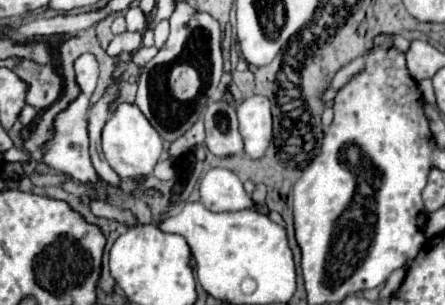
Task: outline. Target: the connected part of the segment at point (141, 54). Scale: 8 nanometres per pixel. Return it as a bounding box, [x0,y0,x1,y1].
[134,46,158,66]

